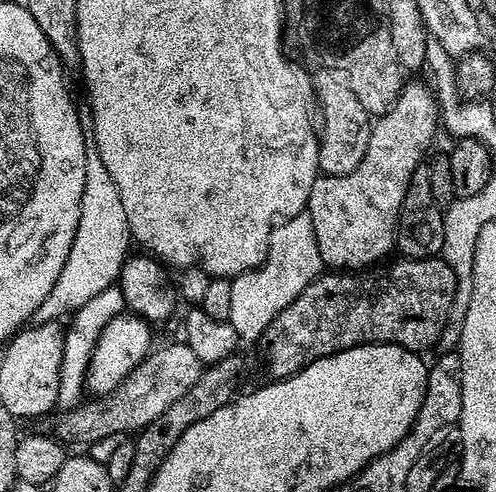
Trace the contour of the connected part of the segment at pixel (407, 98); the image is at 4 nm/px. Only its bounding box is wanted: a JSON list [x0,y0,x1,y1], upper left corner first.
[307,84,438,271]

